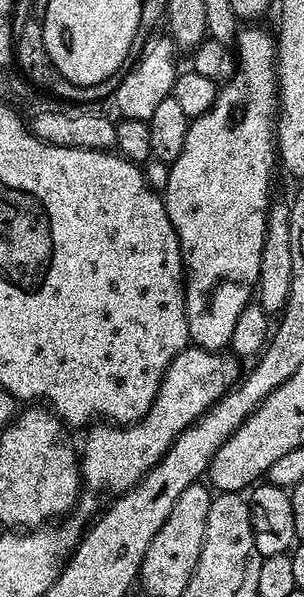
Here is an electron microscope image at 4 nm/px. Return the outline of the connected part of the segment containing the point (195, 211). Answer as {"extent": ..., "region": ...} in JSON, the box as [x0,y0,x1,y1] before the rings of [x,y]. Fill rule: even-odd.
{"extent":[163,26,279,352],"region":[[[245,26],[238,31],[235,41],[237,56],[241,59],[237,64],[238,72],[225,85],[222,83],[218,87],[217,96],[214,98],[210,109],[190,123],[187,130],[187,142],[183,142],[183,154],[179,154],[179,158],[175,158],[175,162],[168,165],[169,177],[165,180],[165,188],[163,187],[167,218],[171,218],[171,226],[175,226],[175,234],[179,238],[179,246],[181,247],[181,262],[185,265],[185,313],[189,323],[189,339],[203,352],[221,352],[232,345],[235,322],[239,322],[239,314],[243,314],[245,307],[254,299],[255,289],[258,287],[260,278],[260,264],[241,264],[241,260],[249,260],[249,252],[245,252],[245,248],[257,248],[257,240],[264,240],[265,238],[261,232],[257,232],[257,208],[261,208],[261,204],[271,204],[269,179],[273,176],[273,164],[275,168],[279,160],[278,153],[275,151],[275,125],[279,115],[279,89],[275,67],[277,45],[274,33],[272,31],[268,32],[265,28],[257,27],[261,26]]]}

